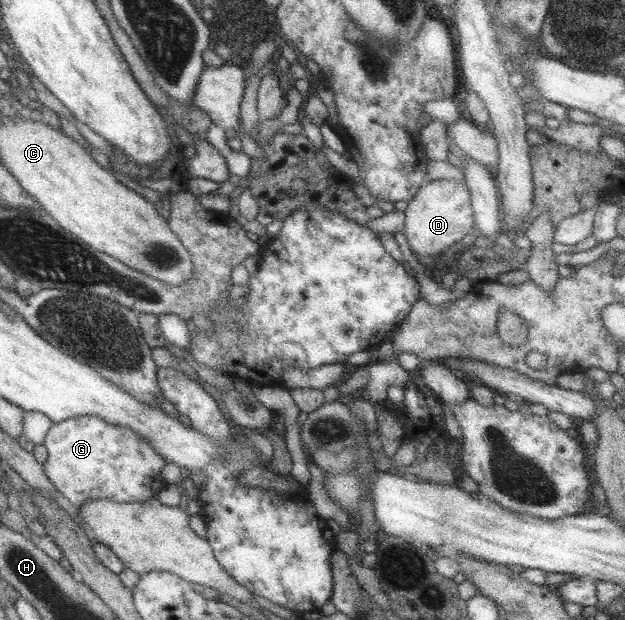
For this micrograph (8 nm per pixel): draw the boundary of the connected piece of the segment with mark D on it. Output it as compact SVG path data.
M438 179L422 184L407 202L403 235L410 251L423 263L440 256L459 239L475 232L467 187L458 180Z

